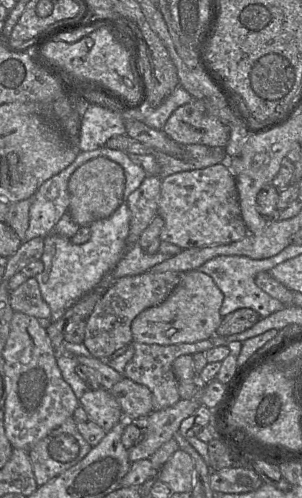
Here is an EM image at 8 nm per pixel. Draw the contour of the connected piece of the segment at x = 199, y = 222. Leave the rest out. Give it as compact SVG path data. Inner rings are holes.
M227 161L164 177L157 213L164 221L160 240L181 249L226 245L248 234L239 206L236 180Z

